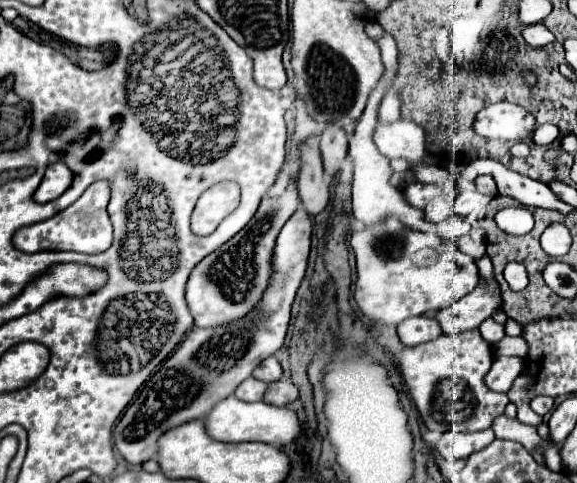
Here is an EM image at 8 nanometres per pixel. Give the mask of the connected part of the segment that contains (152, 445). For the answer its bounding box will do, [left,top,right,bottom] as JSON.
[113,211,311,465]

